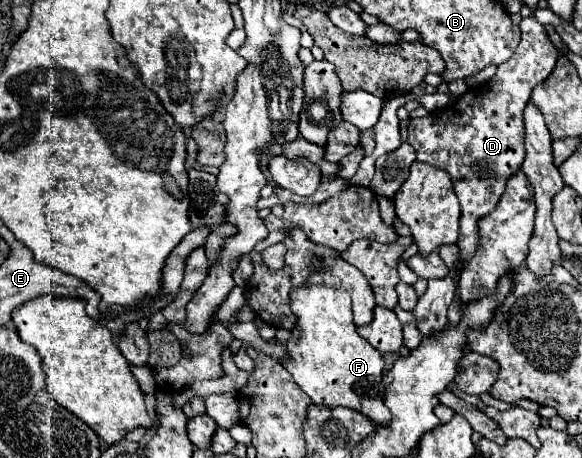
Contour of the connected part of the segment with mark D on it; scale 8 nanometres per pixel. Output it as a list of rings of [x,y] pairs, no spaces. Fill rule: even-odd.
[[[535,16],[523,18],[521,24],[521,42],[513,54],[497,68],[497,74],[481,84],[479,88],[469,90],[457,102],[429,112],[425,118],[411,118],[407,142],[417,152],[417,162],[425,162],[449,172],[455,194],[461,204],[461,260],[469,260],[477,250],[477,222],[481,216],[495,210],[509,176],[513,176],[525,158],[523,148],[523,110],[531,98],[531,90],[545,82],[553,72],[557,62],[557,48],[551,44],[547,30],[541,30],[541,24]]]

